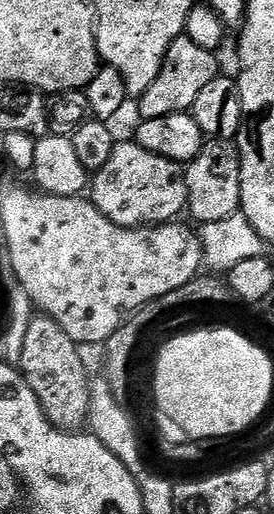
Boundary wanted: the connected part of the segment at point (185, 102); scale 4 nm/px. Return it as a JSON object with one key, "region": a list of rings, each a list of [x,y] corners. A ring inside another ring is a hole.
{"region":[[[185,33],[179,35],[169,45],[163,58],[161,73],[157,73],[153,85],[149,85],[149,89],[145,89],[145,93],[138,96],[138,118],[145,120],[190,112],[197,101],[197,96],[205,89],[205,85],[209,85],[209,81],[220,78],[221,71],[215,58],[217,58],[216,52],[201,49],[201,45],[196,45]]]}

